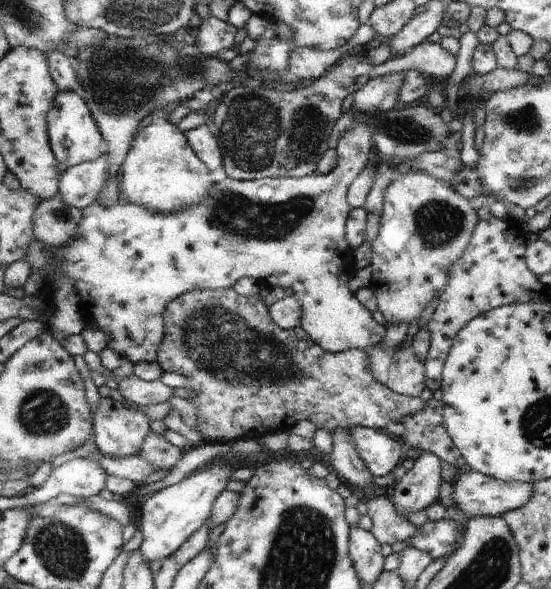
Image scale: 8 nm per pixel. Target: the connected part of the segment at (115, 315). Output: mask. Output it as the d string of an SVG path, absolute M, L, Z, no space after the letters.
M363 122L356 123L354 129L348 129L346 133L342 135L339 140L339 145L336 147L336 151L340 153L338 159L338 166L332 173L318 175L313 174L302 178L261 178L258 180L234 180L226 177L223 181L216 183L212 194L208 199L204 199L200 205L192 205L192 207L184 207L180 211L174 211L170 215L166 213L160 213L160 211L152 211L150 207L142 207L142 205L135 205L127 203L124 205L114 205L114 207L104 207L100 201L94 201L92 205L89 205L84 209L84 219L80 221L80 227L78 235L76 235L76 241L72 243L70 247L64 247L64 249L50 249L50 247L44 247L44 243L40 243L36 240L36 243L32 245L31 251L28 251L27 259L32 265L32 271L34 273L40 273L40 275L46 275L49 280L54 273L54 263L60 265L64 275L69 276L75 281L74 286L78 292L80 306L82 309L82 316L85 326L94 326L101 330L107 341L107 347L116 351L116 353L122 355L124 358L133 364L146 362L157 362L159 358L160 345L164 343L164 332L166 328L166 321L164 321L164 315L167 313L168 306L174 302L174 299L182 297L192 291L218 291L224 289L234 288L236 283L239 283L240 279L250 277L256 279L262 287L272 289L275 287L281 287L286 290L290 288L292 290L295 299L298 299L300 307L302 307L302 319L300 319L300 327L304 329L311 336L311 339L318 343L325 351L330 352L345 352L353 348L357 349L372 349L383 342L384 337L387 335L387 325L380 325L374 321L372 312L370 312L358 299L355 293L350 291L348 287L348 281L356 275L358 269L356 269L356 259L354 259L354 249L346 243L346 221L350 217L350 211L353 208L348 203L348 191L350 191L350 185L356 181L356 177L373 162L373 153L375 151L375 144L372 138L372 131L370 127Z

